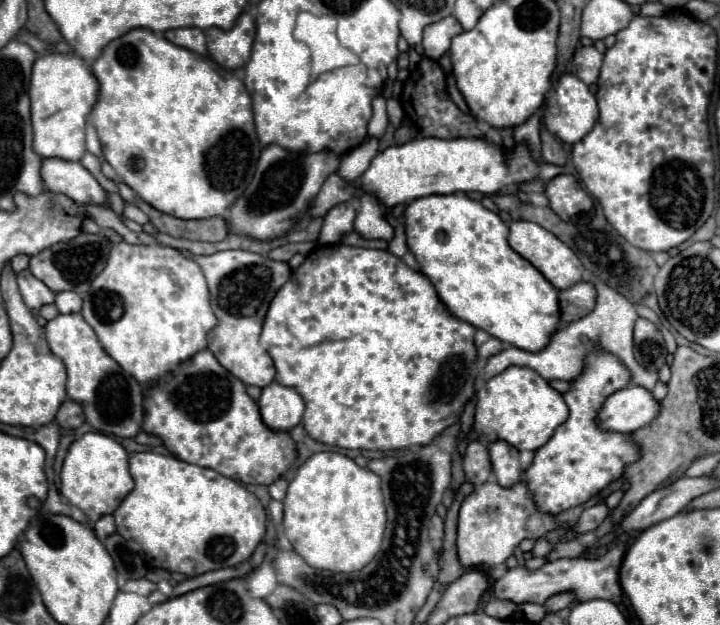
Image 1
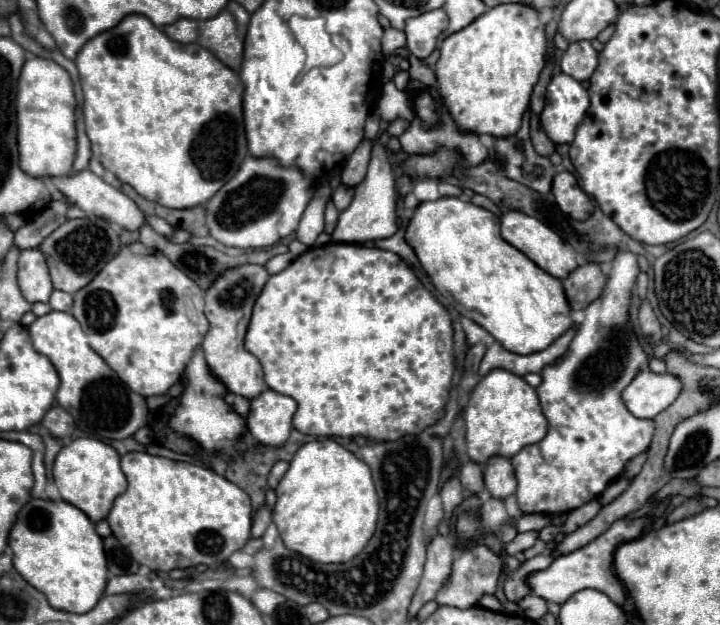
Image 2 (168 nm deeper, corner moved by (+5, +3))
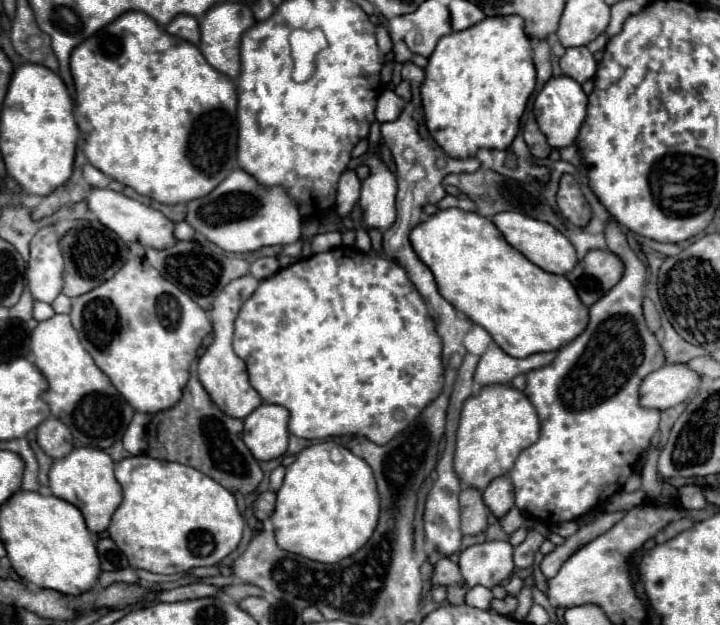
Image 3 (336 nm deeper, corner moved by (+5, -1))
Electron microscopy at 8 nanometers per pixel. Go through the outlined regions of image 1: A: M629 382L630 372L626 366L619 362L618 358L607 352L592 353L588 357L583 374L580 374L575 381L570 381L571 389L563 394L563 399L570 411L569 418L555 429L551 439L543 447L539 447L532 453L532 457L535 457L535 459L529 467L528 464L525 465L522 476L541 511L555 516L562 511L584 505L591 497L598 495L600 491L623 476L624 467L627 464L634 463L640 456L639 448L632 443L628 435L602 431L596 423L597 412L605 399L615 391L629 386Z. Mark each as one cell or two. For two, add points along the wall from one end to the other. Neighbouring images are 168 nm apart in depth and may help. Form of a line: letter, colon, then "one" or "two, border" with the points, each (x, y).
A: one

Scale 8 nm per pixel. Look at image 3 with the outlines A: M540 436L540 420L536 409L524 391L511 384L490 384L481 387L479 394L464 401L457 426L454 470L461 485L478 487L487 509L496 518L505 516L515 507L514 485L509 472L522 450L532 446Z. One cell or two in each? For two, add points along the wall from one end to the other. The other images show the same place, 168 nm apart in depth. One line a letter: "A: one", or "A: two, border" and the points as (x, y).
A: two, border (508, 475), (502, 474), (494, 477), (481, 489)

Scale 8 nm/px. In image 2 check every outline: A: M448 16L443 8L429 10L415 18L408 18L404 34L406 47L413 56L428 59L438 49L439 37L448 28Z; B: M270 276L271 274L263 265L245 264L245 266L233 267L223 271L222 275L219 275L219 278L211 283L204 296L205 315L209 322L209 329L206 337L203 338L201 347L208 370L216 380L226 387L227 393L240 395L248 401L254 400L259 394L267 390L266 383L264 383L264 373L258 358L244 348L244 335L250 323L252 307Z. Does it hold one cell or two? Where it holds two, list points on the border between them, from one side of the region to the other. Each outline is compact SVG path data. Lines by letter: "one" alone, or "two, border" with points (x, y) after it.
A: one
B: one

